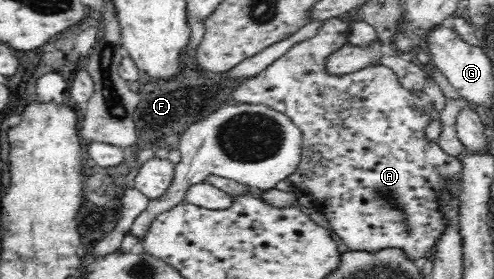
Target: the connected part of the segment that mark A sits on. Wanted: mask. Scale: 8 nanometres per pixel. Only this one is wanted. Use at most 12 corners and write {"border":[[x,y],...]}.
{"border":[[324,20],[240,83],[302,130],[288,177],[350,250],[433,255],[463,163]]}

